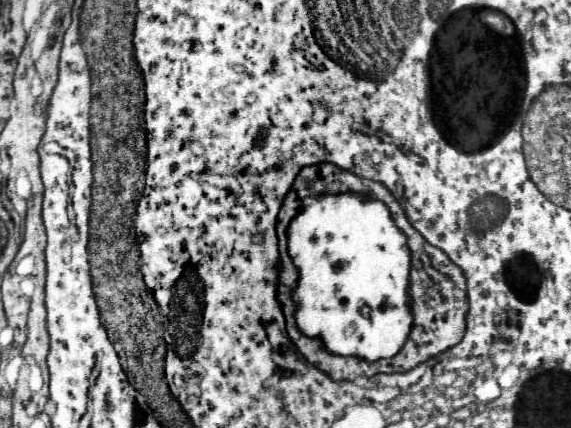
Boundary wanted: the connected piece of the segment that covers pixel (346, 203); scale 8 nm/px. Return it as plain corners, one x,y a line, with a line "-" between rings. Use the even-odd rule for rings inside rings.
322,193
302,199
300,211
286,227
288,255
298,269
298,283
292,289
298,331
310,339
322,339
332,355
360,357
366,361
390,359
406,343
412,331
410,307
410,247
408,237
396,227
390,209
374,195

